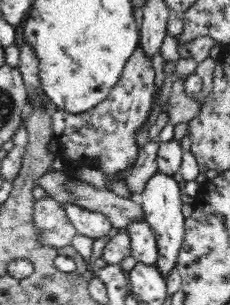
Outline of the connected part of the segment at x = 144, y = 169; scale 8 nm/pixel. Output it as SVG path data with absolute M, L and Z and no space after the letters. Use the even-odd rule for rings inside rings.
M157 139L148 140L140 149L139 156L137 157L136 163L129 170L128 177L123 180L130 191L139 198L140 194L144 190L148 179L159 171L157 166L157 151L160 147L160 141Z

